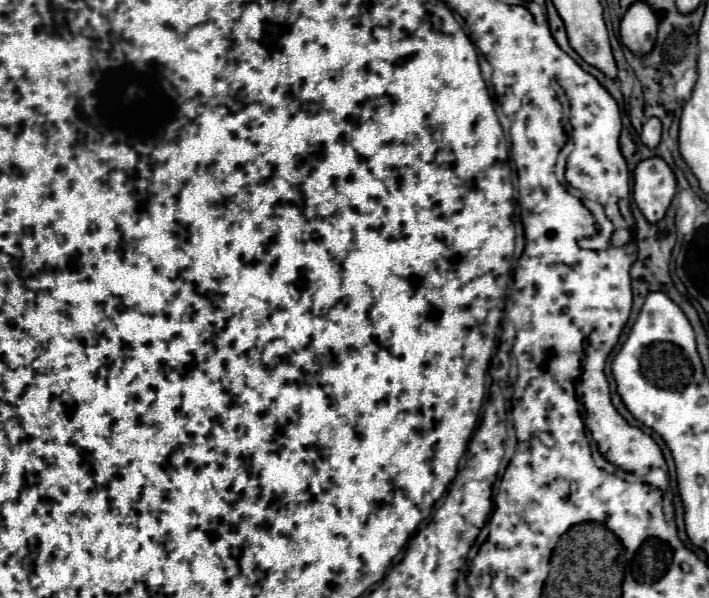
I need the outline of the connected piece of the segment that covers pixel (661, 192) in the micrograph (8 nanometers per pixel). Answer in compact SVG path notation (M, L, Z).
M650 157L634 169L634 201L650 223L664 217L676 195L676 177L662 157Z

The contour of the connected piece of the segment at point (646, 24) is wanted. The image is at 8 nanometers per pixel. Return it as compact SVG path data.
M632 3L622 17L620 35L624 45L634 55L644 55L654 45L654 35L658 31L658 15L654 15L652 7L646 3Z

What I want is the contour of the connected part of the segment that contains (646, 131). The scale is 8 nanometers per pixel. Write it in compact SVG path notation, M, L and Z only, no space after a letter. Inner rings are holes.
M650 117L646 119L644 127L642 127L642 133L640 133L640 139L644 145L648 147L656 147L660 143L660 133L662 133L662 123L658 117Z

